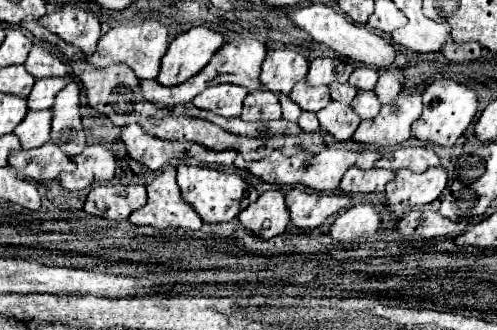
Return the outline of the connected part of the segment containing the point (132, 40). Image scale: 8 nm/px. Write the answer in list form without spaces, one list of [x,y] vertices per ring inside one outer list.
[[[130,19],[114,25],[102,39],[98,41],[98,49],[94,55],[88,57],[88,63],[92,63],[96,69],[104,69],[112,63],[126,63],[132,67],[138,79],[156,79],[160,71],[160,59],[168,51],[168,29],[156,19]]]

